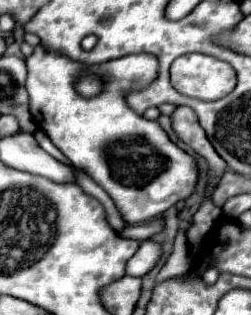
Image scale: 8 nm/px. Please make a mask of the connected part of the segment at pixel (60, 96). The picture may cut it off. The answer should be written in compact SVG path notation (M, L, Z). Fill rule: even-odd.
M39 43L25 63L29 69L27 91L35 123L49 135L53 145L61 149L73 167L87 173L107 191L125 223L137 225L149 221L191 197L199 179L195 157L179 149L157 121L137 115L125 101L127 89L145 89L157 79L157 57L137 53L85 67L83 63L71 61L61 51L51 51ZM83 73L101 77L105 87L99 95L83 97L75 91L75 81Z

